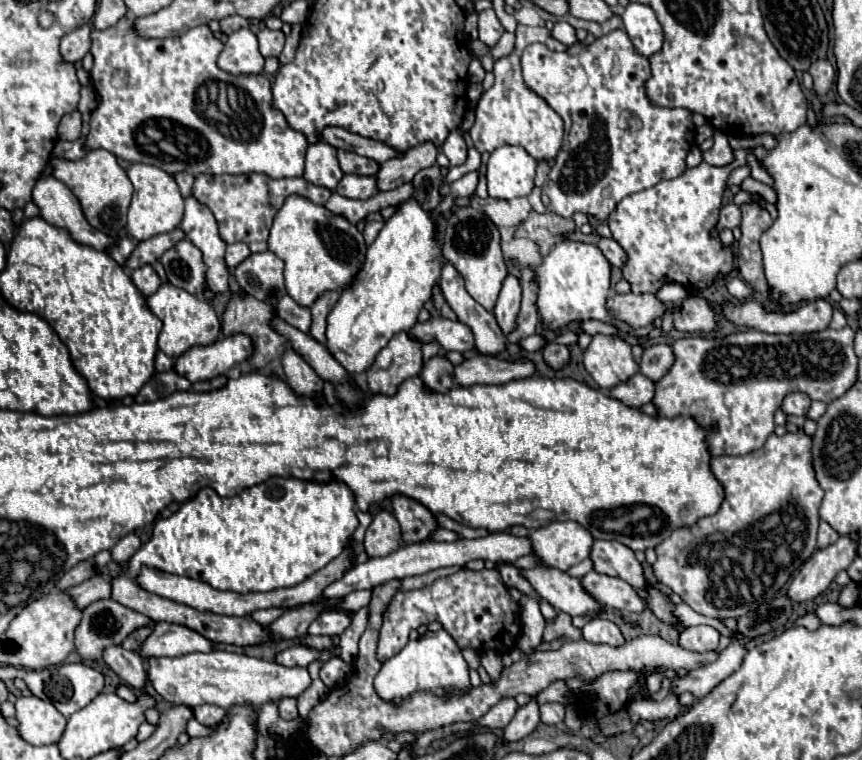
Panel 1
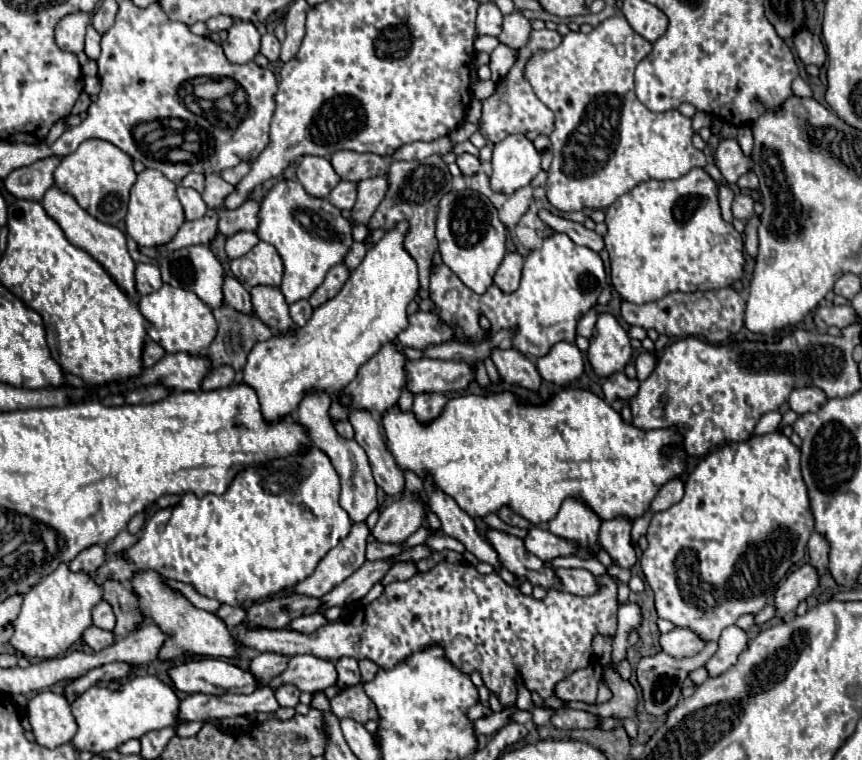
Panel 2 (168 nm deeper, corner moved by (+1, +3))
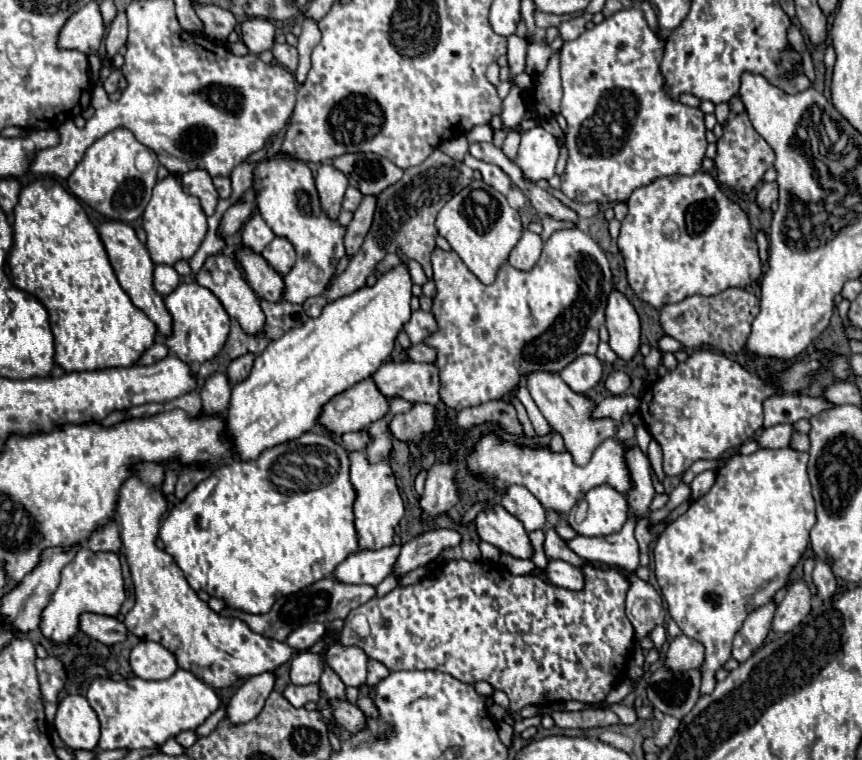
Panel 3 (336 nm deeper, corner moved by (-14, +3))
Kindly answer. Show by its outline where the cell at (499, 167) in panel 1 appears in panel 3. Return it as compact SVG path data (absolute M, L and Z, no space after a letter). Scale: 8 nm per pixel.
M536 126L528 132L522 132L522 144L514 162L522 170L524 180L550 180L554 176L558 154L560 150L554 136L548 134L544 128Z

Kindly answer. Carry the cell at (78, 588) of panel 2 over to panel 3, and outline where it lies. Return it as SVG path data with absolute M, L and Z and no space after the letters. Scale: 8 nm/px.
M82 546L76 552L74 560L64 566L62 580L56 592L50 596L48 606L42 610L40 630L44 638L52 640L54 644L68 644L80 632L82 612L118 616L124 598L126 594L124 594L124 582L122 582L118 556L112 552L92 552L86 546Z

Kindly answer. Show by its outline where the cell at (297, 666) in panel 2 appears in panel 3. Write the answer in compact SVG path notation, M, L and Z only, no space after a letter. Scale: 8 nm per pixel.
M332 644L324 654L324 662L340 676L346 686L360 686L366 680L368 656L356 646Z

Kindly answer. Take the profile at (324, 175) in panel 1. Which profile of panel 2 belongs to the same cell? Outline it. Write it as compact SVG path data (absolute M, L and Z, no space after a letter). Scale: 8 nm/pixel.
M305 156L297 166L297 180L315 198L327 198L329 192L337 186L339 176L327 158Z

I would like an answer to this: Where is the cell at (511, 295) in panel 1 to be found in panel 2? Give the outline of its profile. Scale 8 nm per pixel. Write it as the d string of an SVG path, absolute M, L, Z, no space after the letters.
M507 252L495 272L495 278L493 278L495 284L505 292L513 292L519 286L521 268L523 268L523 256L519 252Z

